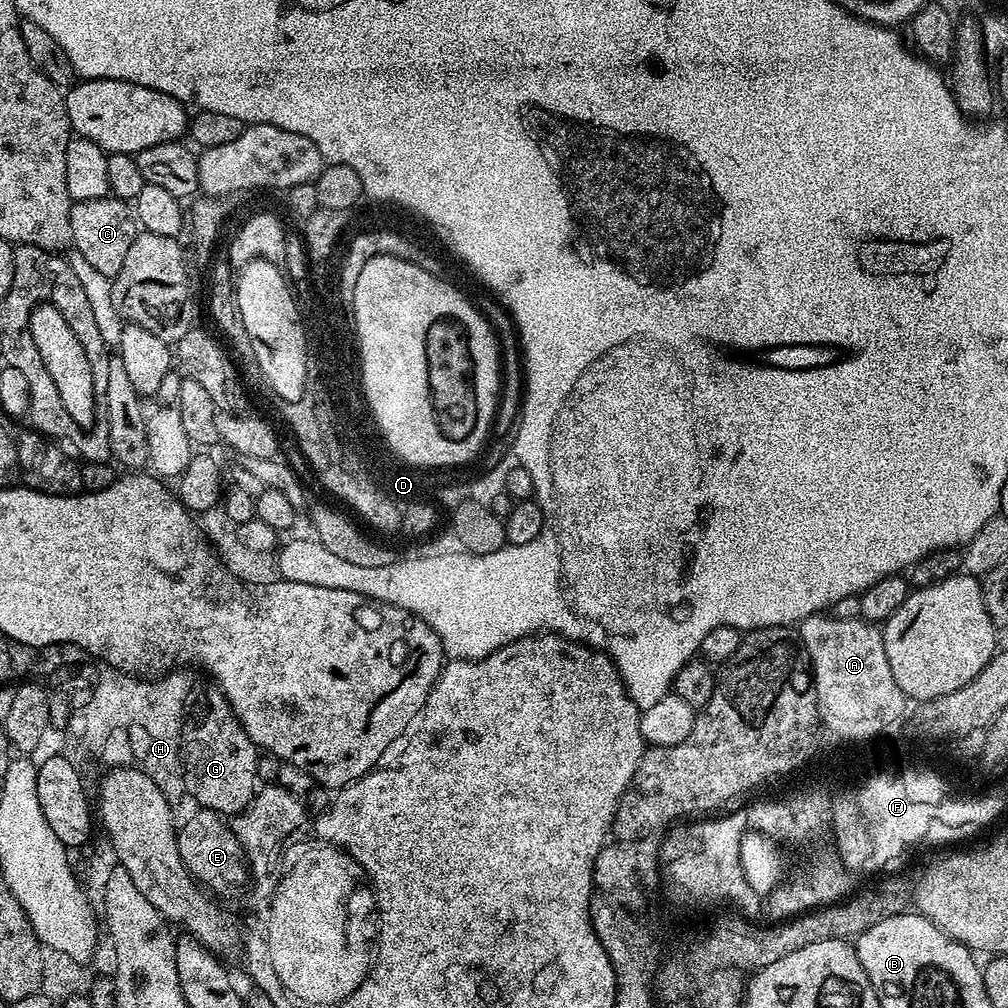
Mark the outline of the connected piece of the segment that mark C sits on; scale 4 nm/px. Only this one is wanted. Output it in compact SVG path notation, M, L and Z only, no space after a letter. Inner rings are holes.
M111 195L97 200L78 200L70 210L71 247L109 278L114 278L118 270L122 270L122 262L126 262L126 254L130 250L130 242L138 234L138 225L134 219L134 212L125 201L117 200Z

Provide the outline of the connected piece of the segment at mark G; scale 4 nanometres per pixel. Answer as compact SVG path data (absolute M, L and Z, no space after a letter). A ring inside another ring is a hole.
M215 693L198 694L196 707L193 708L192 717L188 720L188 727L185 729L185 747L187 748L188 788L199 797L200 801L204 801L204 808L209 808L224 818L231 818L230 816L235 812L247 813L258 791L258 783L256 784L258 749L250 734L246 734L242 722L234 714L228 700L220 699L220 696Z

